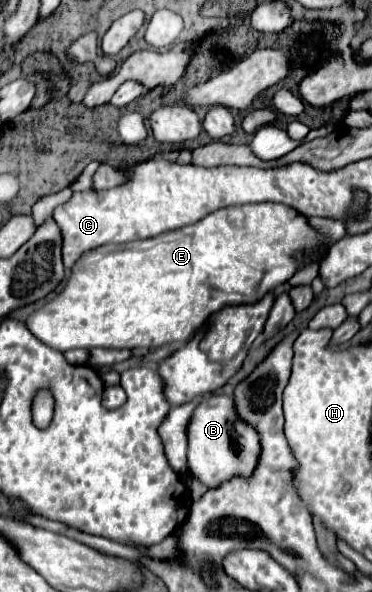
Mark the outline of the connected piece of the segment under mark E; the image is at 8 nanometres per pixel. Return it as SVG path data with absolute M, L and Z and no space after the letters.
M261 202L261 204L245 204L245 206L227 206L221 208L217 212L211 212L211 216L205 216L203 220L191 224L191 226L180 228L180 230L173 230L159 234L154 237L143 239L140 241L130 242L127 244L106 244L97 247L89 252L84 253L76 262L75 268L71 268L71 276L67 278L57 294L48 295L41 299L41 306L37 306L31 316L27 316L25 324L31 330L31 334L41 340L43 344L47 344L49 348L55 348L59 352L67 352L71 348L157 348L161 344L167 342L187 342L205 322L207 318L221 310L227 304L251 304L261 300L269 290L277 288L279 284L285 284L293 272L297 270L297 264L293 260L295 252L303 252L307 248L315 248L315 246L323 246L329 244L323 236L319 236L307 222L307 218L297 212L291 206L283 206L283 204L275 204L275 202Z

